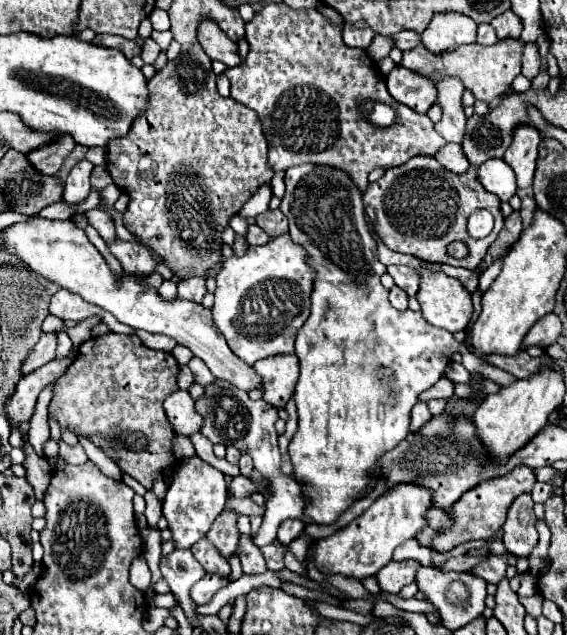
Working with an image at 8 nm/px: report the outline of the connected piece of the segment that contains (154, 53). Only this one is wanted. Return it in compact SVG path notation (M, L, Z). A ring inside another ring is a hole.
M150 37L146 38L142 47L142 55L140 55L144 59L144 63L154 63L158 55L160 55L158 44L154 39L150 39Z

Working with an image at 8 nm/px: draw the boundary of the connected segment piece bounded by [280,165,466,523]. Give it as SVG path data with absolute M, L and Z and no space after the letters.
M298 165L290 169L284 179L286 195L280 211L290 221L292 241L308 251L312 267L316 267L318 273L310 297L312 313L296 337L296 355L300 359L300 379L294 391L298 429L288 445L288 453L292 475L302 485L302 497L306 501L304 515L314 523L336 523L374 481L378 459L410 433L410 411L418 403L418 395L444 375L452 353L460 351L464 355L466 347L458 343L450 331L428 325L420 311L398 311L390 305L388 289L380 283L380 275L386 267L376 259L376 241L364 219L362 193L342 171Z

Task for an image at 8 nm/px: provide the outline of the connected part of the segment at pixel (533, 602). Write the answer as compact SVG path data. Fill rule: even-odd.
M536 593L532 597L520 597L520 603L526 607L526 613L532 615L534 619L538 619L542 615L542 601L544 599L540 593Z

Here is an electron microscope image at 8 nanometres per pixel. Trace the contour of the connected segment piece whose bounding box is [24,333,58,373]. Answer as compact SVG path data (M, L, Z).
M42 333L42 337L40 337L38 345L34 347L32 355L24 361L24 373L30 373L30 371L42 367L44 363L48 363L50 359L54 359L56 345L58 345L58 335L56 333Z

